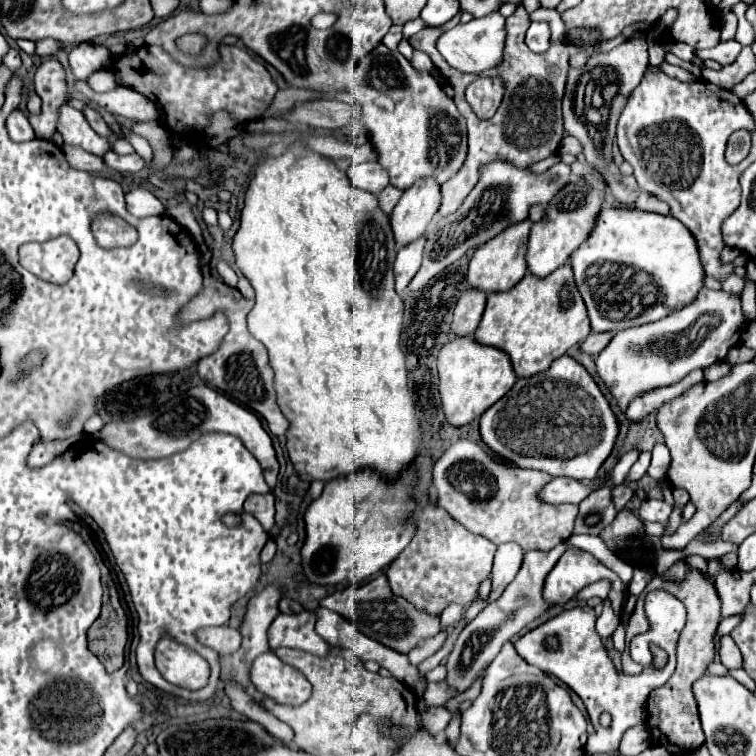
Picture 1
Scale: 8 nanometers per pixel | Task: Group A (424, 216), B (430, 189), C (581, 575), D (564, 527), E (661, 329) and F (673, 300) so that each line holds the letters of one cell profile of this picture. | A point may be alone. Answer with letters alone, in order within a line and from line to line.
A B
C
D
E
F

